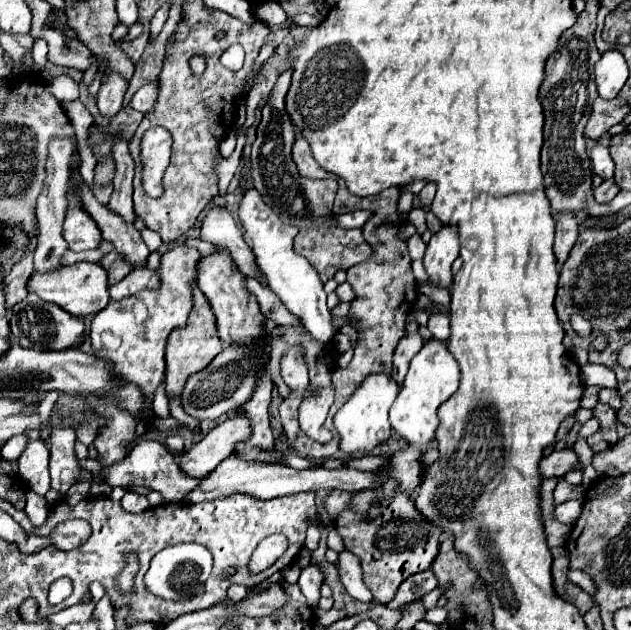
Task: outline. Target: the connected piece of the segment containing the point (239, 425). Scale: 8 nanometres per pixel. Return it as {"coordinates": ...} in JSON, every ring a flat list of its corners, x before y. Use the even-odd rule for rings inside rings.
{"coordinates":[[236,411,230,419,216,425,190,451,182,455,180,469,192,477,206,477,216,465,236,451,236,445,250,439,252,425,244,411]]}

